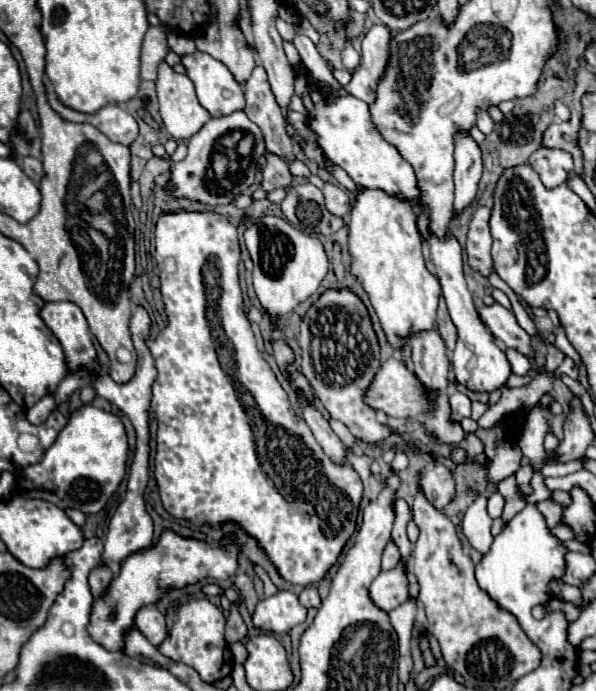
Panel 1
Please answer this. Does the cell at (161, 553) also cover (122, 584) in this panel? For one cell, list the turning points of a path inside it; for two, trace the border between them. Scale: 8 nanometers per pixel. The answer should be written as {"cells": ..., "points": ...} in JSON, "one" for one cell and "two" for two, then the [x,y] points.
{"cells":"one","points":[[157,557]]}

